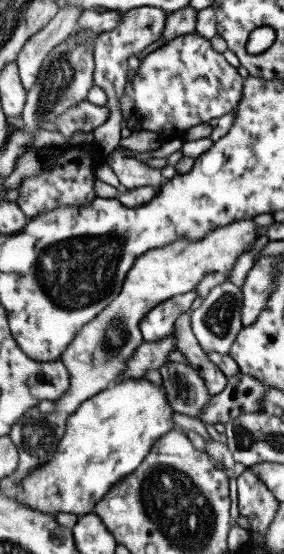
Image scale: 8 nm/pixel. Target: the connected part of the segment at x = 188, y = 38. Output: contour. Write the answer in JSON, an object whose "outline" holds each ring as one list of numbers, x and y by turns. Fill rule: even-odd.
{"outline":[[195,32,164,43,146,54,139,63,132,83,133,114,140,124,140,130,155,132,162,140,185,133,192,126,230,114,241,99,243,79,236,72,236,67,233,68,220,53,212,50,209,40]]}

